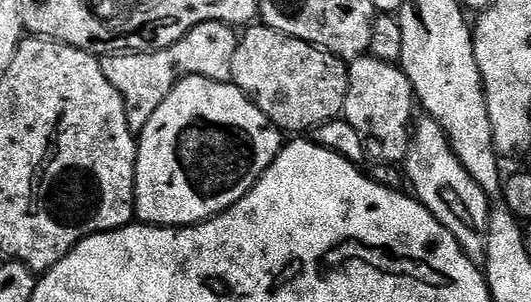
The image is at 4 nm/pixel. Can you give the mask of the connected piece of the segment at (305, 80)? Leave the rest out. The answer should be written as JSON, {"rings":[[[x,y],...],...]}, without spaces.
{"rings":[[[261,24],[251,25],[245,33],[239,37],[236,56],[232,56],[232,81],[254,101],[256,108],[260,108],[260,112],[264,112],[264,116],[268,116],[279,130],[310,132],[314,127],[341,115],[344,100],[348,96],[347,63],[327,50],[308,44],[304,40],[296,40]]]}

